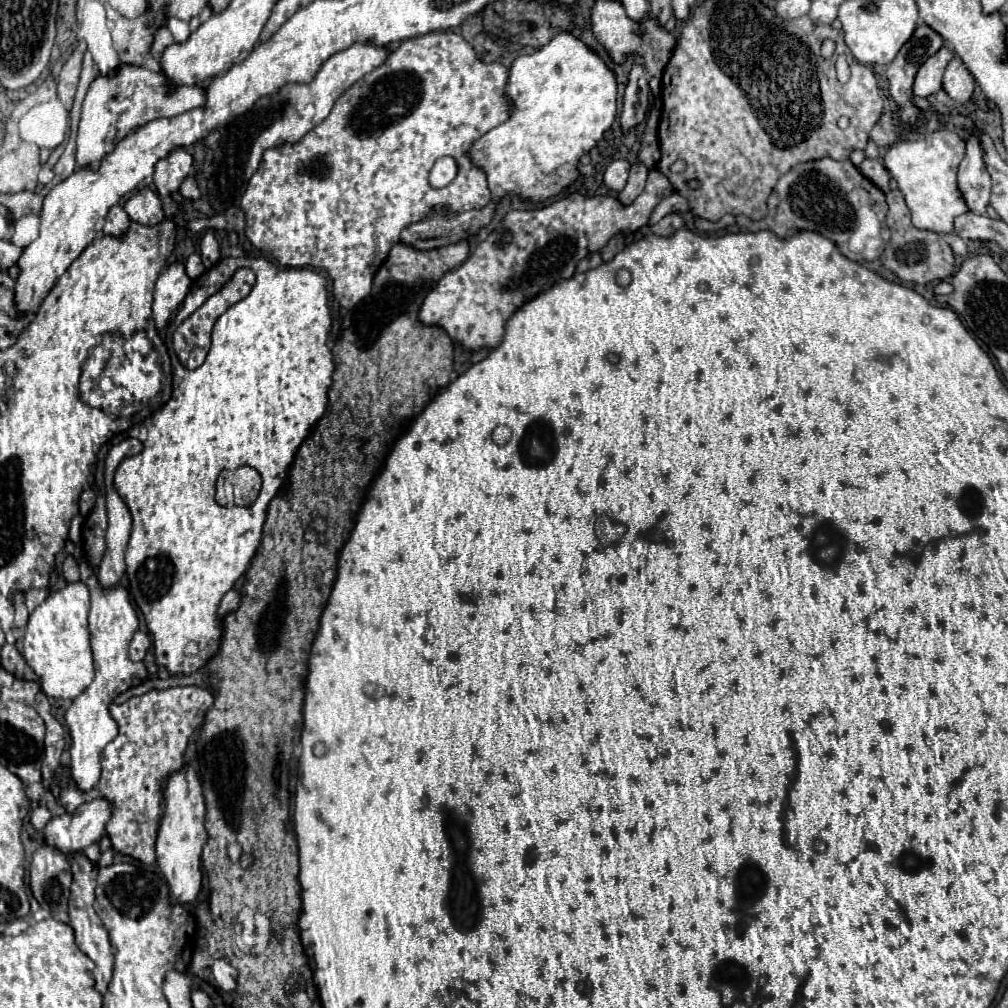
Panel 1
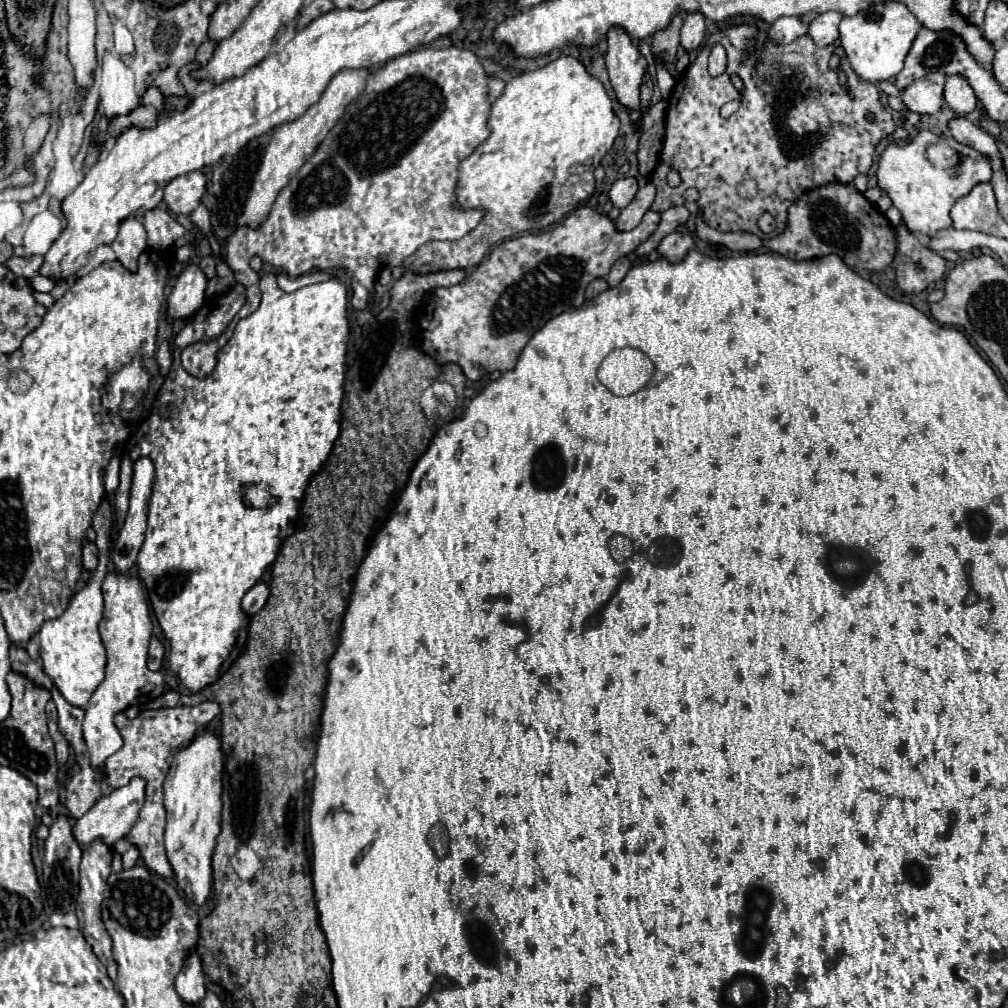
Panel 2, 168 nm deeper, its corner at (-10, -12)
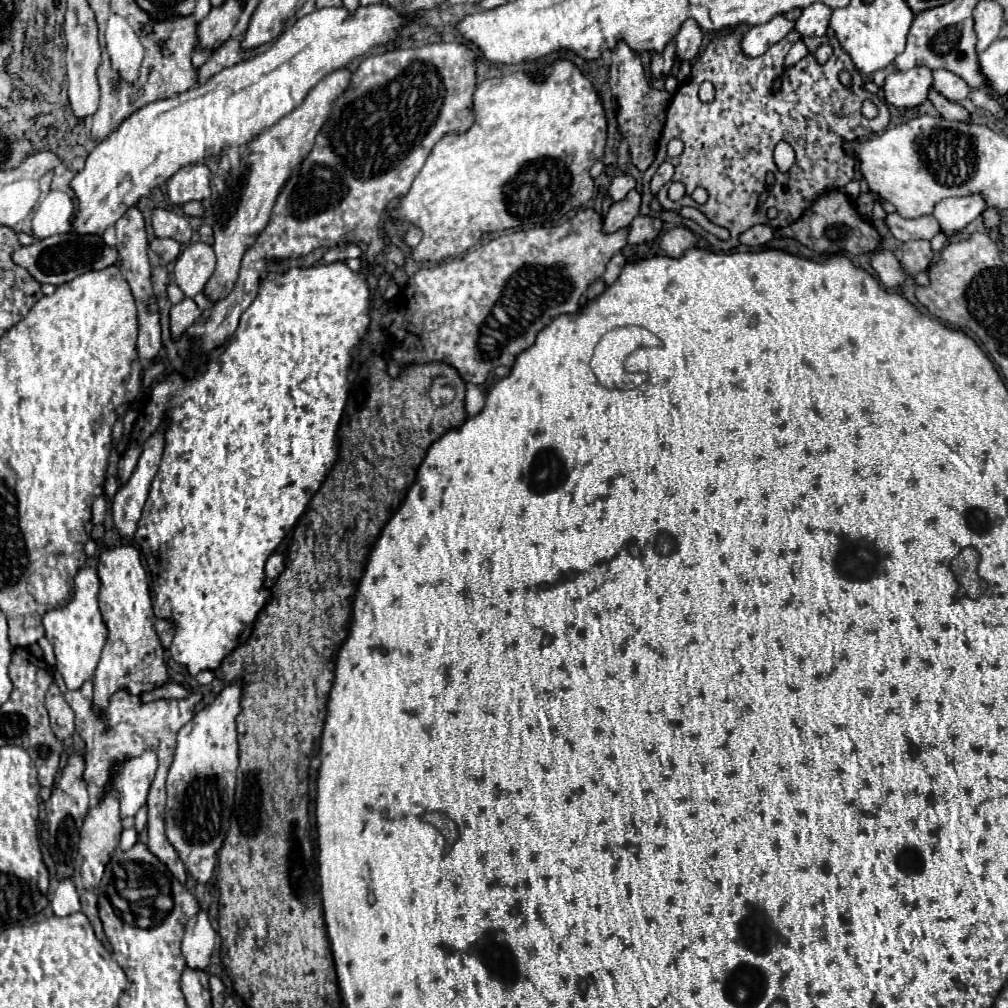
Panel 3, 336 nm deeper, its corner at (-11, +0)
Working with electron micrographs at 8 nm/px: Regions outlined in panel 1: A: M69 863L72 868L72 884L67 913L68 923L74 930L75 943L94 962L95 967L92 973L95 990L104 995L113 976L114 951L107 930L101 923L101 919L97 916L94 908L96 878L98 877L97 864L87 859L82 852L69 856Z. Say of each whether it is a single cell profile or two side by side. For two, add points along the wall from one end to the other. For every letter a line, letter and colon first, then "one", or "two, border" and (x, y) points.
A: one

